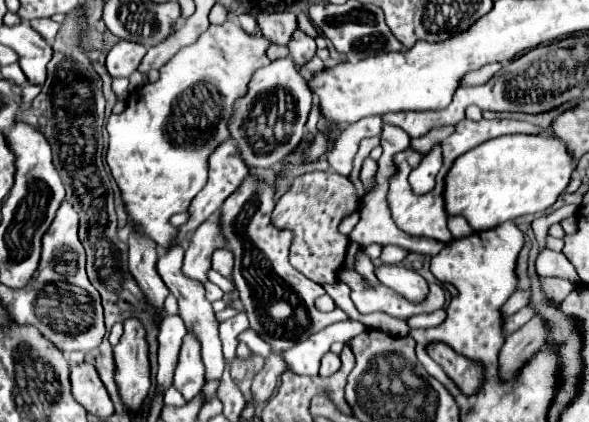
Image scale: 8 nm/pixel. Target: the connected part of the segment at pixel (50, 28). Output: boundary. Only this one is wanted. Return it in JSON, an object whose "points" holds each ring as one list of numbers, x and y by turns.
{"points":[[37,19,37,21,29,21,31,27,47,41,47,43,53,43,53,37,57,35,59,31,59,23,51,21,51,19]]}

